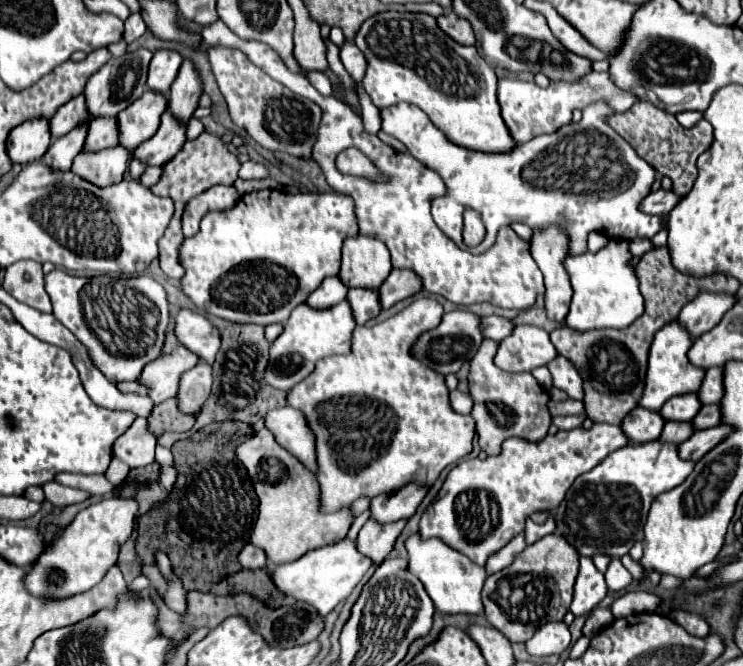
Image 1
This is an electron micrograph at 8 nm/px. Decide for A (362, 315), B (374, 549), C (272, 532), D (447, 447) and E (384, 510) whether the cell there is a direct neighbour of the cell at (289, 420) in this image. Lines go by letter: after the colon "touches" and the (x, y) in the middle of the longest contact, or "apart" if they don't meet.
A: apart
B: apart
C: touches (288, 451)
D: touches (309, 431)
E: apart

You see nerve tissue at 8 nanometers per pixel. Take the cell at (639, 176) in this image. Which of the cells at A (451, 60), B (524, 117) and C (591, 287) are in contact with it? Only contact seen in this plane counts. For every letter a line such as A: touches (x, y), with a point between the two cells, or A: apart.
A: touches (442, 131)
B: touches (544, 133)
C: touches (618, 240)

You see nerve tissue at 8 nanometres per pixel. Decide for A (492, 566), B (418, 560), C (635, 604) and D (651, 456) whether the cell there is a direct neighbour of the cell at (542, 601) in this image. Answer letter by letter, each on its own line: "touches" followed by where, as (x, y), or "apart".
A: touches (509, 564)
B: touches (481, 596)
C: apart
D: touches (568, 542)

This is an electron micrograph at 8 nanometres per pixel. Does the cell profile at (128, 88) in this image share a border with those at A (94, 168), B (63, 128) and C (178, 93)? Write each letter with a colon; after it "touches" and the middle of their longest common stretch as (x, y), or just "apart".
A: apart
B: touches (86, 107)
C: apart

